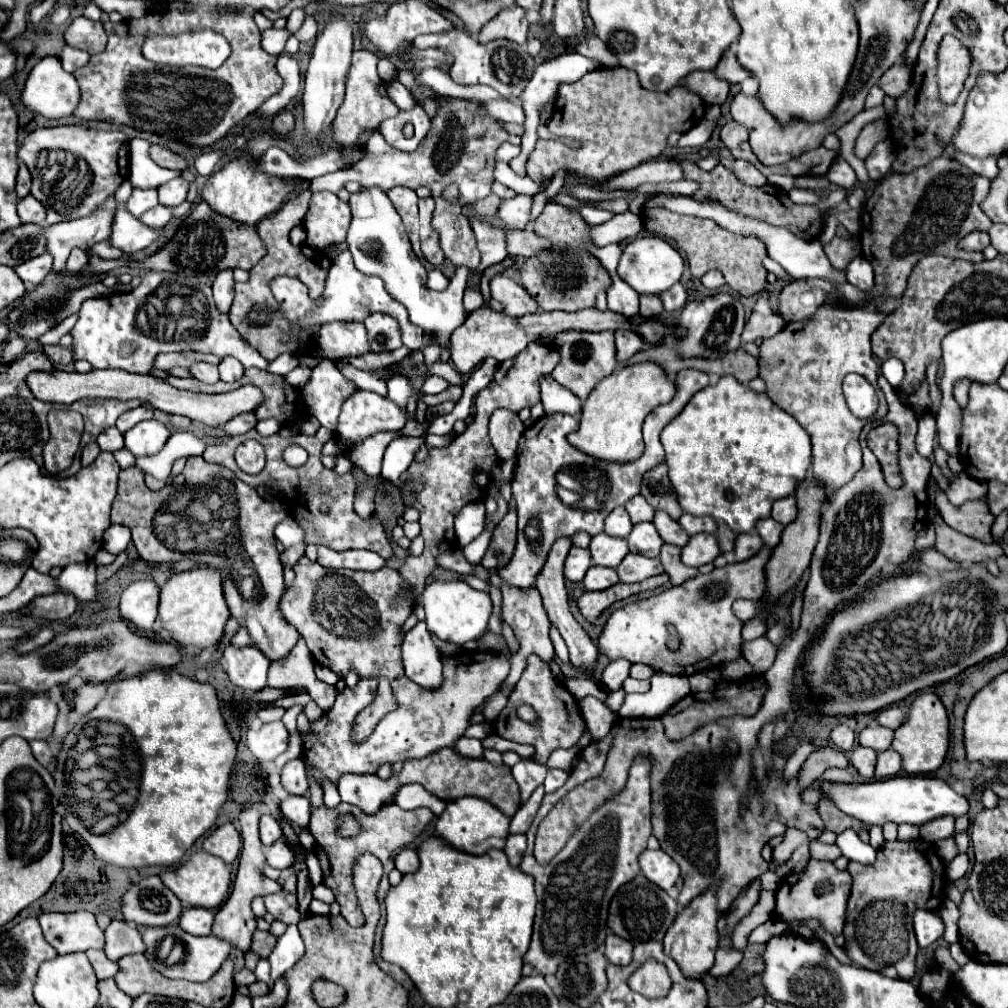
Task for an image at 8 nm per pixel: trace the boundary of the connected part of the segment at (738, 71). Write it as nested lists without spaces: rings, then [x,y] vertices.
[[[730,49],[724,51],[724,55],[722,55],[718,67],[714,69],[714,73],[716,73],[718,77],[726,79],[728,83],[742,83],[746,77],[750,77],[750,71],[746,71],[746,69],[738,63],[734,51],[730,51]]]

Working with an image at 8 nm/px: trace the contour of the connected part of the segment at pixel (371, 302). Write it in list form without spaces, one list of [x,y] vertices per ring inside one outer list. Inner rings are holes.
[[[340,245],[336,249],[334,255],[340,255],[334,257],[332,261],[332,267],[330,267],[330,273],[326,277],[326,285],[324,285],[324,293],[320,299],[310,299],[308,295],[308,287],[304,283],[300,283],[298,279],[294,277],[276,277],[272,281],[272,293],[280,305],[280,311],[286,315],[288,323],[292,329],[298,329],[298,335],[296,335],[296,341],[300,343],[304,339],[302,331],[308,331],[312,333],[312,329],[316,325],[322,325],[322,323],[330,323],[330,321],[364,321],[368,315],[372,315],[374,311],[380,311],[380,313],[388,313],[392,315],[398,323],[400,323],[400,329],[402,329],[402,343],[416,351],[422,347],[422,331],[420,327],[408,323],[408,311],[396,303],[396,299],[392,299],[392,295],[388,295],[386,287],[384,287],[384,281],[378,279],[378,277],[368,277],[364,273],[360,273],[356,267],[354,267],[354,261],[352,261],[352,255],[350,251],[344,251],[346,245]]]

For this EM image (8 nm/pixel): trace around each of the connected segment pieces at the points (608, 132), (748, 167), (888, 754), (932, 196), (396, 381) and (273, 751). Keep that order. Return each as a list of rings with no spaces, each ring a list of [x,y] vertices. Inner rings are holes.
[[[616,67],[616,69],[600,69],[584,75],[580,81],[570,85],[560,85],[558,97],[554,101],[554,115],[548,121],[548,129],[556,135],[578,139],[582,143],[580,149],[570,149],[558,141],[544,141],[538,139],[534,151],[528,157],[528,177],[534,181],[540,181],[542,177],[552,177],[558,169],[568,167],[572,173],[586,177],[586,179],[604,179],[614,173],[628,171],[644,161],[648,161],[648,147],[664,147],[664,135],[670,135],[672,131],[688,131],[698,121],[704,119],[706,105],[704,101],[692,93],[688,87],[678,85],[668,93],[660,91],[646,91],[638,83],[638,75],[632,69]]]
[[[720,157],[720,162],[728,167],[731,171],[734,171],[746,185],[756,185],[756,187],[762,187],[766,185],[766,177],[748,161],[739,159],[734,160],[729,158]]]
[[[886,749],[878,753],[878,763],[876,763],[876,779],[886,779],[894,777],[902,769],[902,757],[894,749]]]
[[[936,157],[932,163],[918,167],[916,171],[910,171],[908,175],[896,175],[894,171],[888,173],[874,189],[874,193],[864,203],[862,221],[864,231],[862,235],[868,235],[864,239],[864,245],[868,249],[868,259],[872,267],[876,267],[876,287],[864,303],[840,303],[840,305],[822,305],[818,311],[798,323],[788,323],[780,333],[776,333],[770,339],[764,339],[760,345],[762,357],[760,357],[760,377],[766,381],[766,393],[768,397],[782,407],[786,413],[796,417],[796,421],[806,429],[812,441],[812,475],[826,487],[826,495],[830,497],[842,483],[848,483],[854,473],[862,467],[862,451],[860,451],[860,431],[862,421],[856,419],[842,395],[842,379],[848,373],[858,373],[866,377],[866,381],[876,387],[876,375],[878,365],[870,351],[870,335],[876,331],[876,327],[884,321],[888,313],[892,313],[900,305],[900,297],[906,289],[906,279],[914,267],[916,261],[930,253],[944,253],[944,255],[958,255],[958,259],[966,259],[970,263],[984,261],[982,253],[962,251],[958,249],[958,241],[966,237],[968,233],[976,229],[988,229],[992,221],[982,213],[980,203],[986,199],[990,189],[990,181],[956,159],[950,157]]]
[[[394,375],[388,381],[388,397],[392,401],[396,401],[402,409],[406,409],[406,401],[408,399],[416,399],[416,391],[410,387],[410,379],[404,375]]]
[[[282,721],[264,723],[258,729],[248,731],[248,749],[258,761],[274,761],[288,747],[288,729]]]

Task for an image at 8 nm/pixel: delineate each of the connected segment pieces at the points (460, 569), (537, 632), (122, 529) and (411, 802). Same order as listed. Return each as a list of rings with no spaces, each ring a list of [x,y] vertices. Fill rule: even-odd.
[[[452,549],[452,551],[444,551],[444,555],[440,555],[438,565],[444,569],[452,569],[460,575],[474,575],[474,567],[472,563],[468,563],[462,555],[462,549]]]
[[[502,585],[502,621],[508,623],[518,641],[520,641],[520,651],[516,653],[516,657],[510,659],[510,675],[506,679],[508,685],[514,685],[524,667],[526,667],[526,657],[536,653],[538,657],[542,657],[542,661],[552,661],[554,659],[554,647],[552,647],[552,641],[548,637],[548,629],[550,629],[550,621],[548,621],[548,615],[544,611],[544,605],[542,605],[542,597],[538,593],[536,587],[532,589],[516,589],[516,587],[508,587],[508,585]]]
[[[112,525],[104,533],[104,549],[114,555],[126,551],[128,543],[130,543],[130,529],[126,525]]]
[[[410,783],[410,785],[402,785],[396,797],[396,803],[402,809],[416,809],[416,807],[430,807],[430,811],[434,811],[434,815],[440,815],[446,807],[446,803],[438,797],[434,797],[432,793],[428,793],[422,785],[418,783]]]

